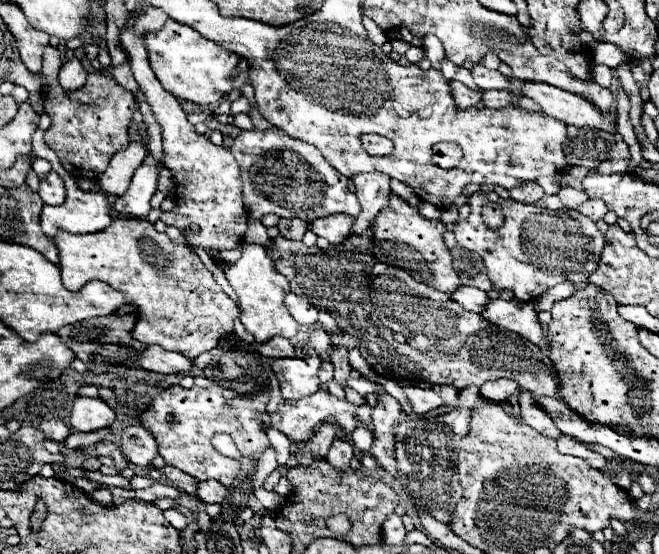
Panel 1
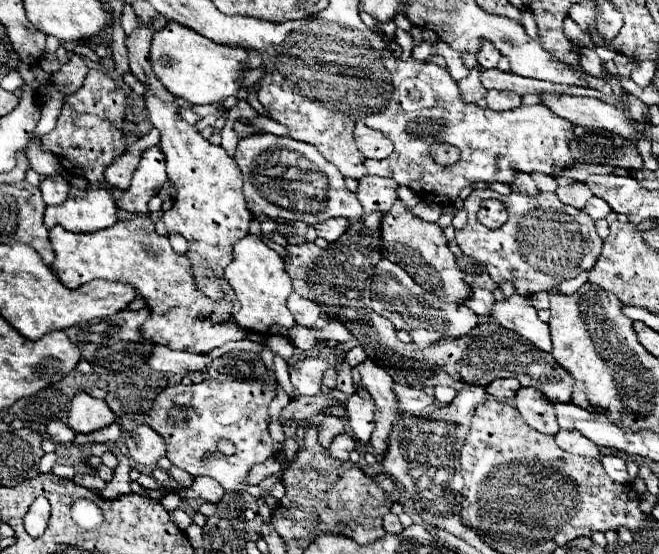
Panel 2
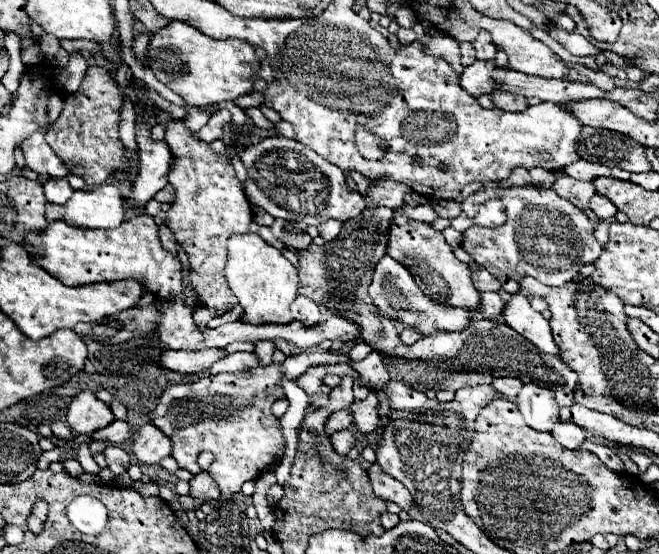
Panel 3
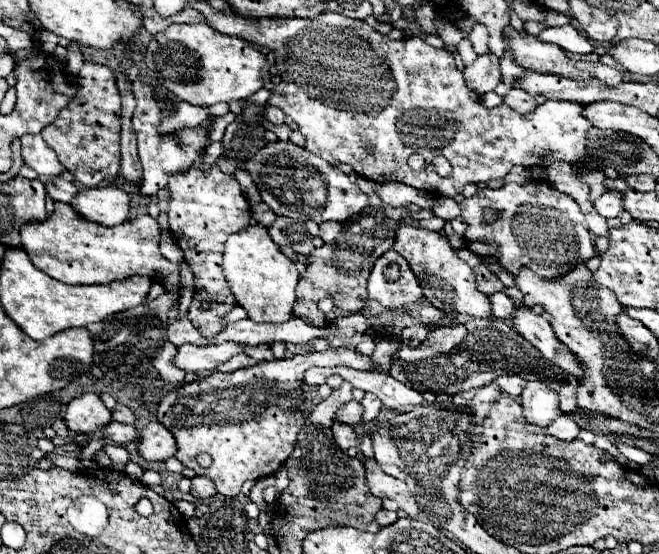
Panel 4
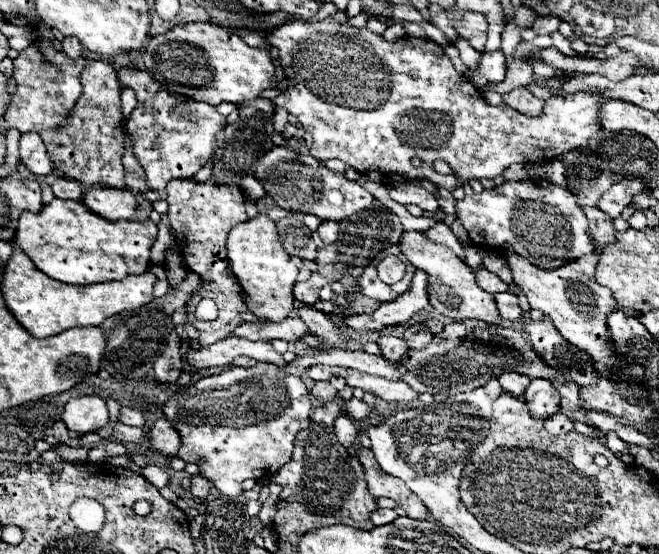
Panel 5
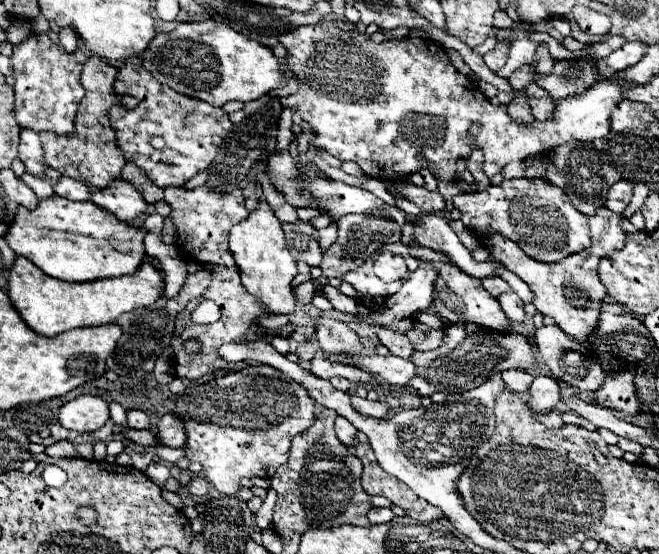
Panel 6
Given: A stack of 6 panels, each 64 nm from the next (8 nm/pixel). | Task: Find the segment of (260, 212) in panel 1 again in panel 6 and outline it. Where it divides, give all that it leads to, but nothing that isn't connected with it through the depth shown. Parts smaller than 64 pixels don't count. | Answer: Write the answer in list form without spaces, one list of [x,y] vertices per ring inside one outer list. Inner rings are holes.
[[[288,150],[274,152],[268,158],[268,168],[266,170],[268,170],[268,176],[270,176],[272,184],[288,196],[288,202],[292,206],[318,206],[320,210],[324,208],[334,218],[340,218],[340,216],[346,216],[346,214],[368,214],[368,212],[374,212],[376,208],[384,208],[392,216],[392,220],[396,220],[396,224],[402,226],[402,230],[408,226],[408,214],[406,212],[402,212],[396,206],[384,204],[380,198],[376,198],[372,192],[368,192],[360,186],[350,186],[350,184],[344,184],[344,182],[334,182],[334,180],[328,180],[328,178],[320,178],[316,168],[308,166],[306,162],[302,162],[302,168],[296,172],[294,158],[290,156]]]

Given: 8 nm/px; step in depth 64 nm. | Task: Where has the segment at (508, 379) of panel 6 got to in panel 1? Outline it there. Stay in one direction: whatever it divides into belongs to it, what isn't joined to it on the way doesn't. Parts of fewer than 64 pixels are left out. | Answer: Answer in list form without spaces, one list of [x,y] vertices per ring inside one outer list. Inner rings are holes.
[[[500,378],[494,382],[486,382],[484,386],[480,386],[480,394],[484,398],[490,398],[494,402],[506,402],[520,386],[516,384],[516,380],[508,380],[508,378]]]

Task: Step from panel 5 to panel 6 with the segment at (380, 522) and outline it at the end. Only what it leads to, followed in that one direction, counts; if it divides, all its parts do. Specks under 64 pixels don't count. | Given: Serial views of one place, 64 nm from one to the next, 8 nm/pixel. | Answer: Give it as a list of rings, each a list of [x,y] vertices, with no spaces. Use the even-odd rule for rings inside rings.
[[[372,508],[368,512],[368,520],[370,524],[382,524],[382,522],[390,522],[394,518],[394,512],[390,508]]]

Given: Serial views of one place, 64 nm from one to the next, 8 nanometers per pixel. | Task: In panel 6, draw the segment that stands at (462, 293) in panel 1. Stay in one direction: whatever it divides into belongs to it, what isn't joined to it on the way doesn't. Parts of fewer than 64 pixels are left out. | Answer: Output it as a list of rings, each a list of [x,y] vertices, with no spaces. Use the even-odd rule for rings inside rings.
[[[504,292],[502,296],[498,296],[498,302],[502,306],[502,310],[506,312],[506,316],[512,322],[524,322],[526,320],[526,312],[524,312],[524,302],[516,296],[516,292]]]

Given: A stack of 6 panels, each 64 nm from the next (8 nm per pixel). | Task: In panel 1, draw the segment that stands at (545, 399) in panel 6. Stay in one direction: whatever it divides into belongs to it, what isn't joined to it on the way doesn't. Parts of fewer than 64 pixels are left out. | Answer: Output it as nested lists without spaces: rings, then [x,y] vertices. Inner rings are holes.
[[[528,390],[520,392],[520,416],[528,426],[532,426],[542,436],[560,436],[560,430],[556,428],[556,424],[552,424],[552,416],[548,416],[548,412],[544,412],[542,408],[536,408],[536,400]]]

